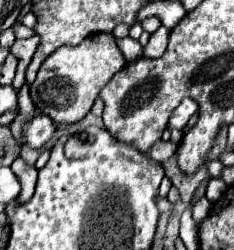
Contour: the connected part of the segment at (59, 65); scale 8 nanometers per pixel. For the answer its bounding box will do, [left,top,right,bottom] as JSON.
[31,34,127,124]

